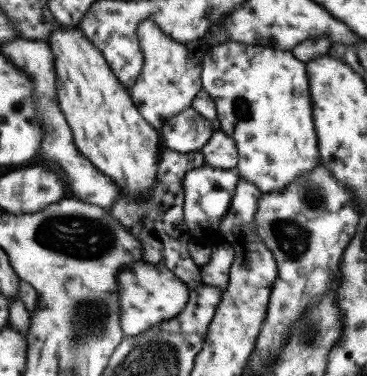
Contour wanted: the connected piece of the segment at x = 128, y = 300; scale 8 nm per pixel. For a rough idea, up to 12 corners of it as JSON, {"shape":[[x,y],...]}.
{"shape":[[164,265],[122,274],[122,329],[177,318],[191,290]]}

